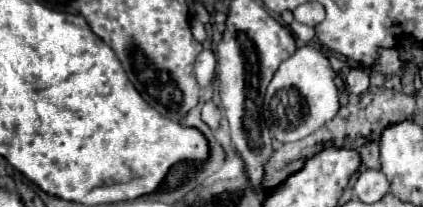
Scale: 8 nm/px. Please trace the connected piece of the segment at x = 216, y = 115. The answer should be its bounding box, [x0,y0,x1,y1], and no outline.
[201,101,221,129]

